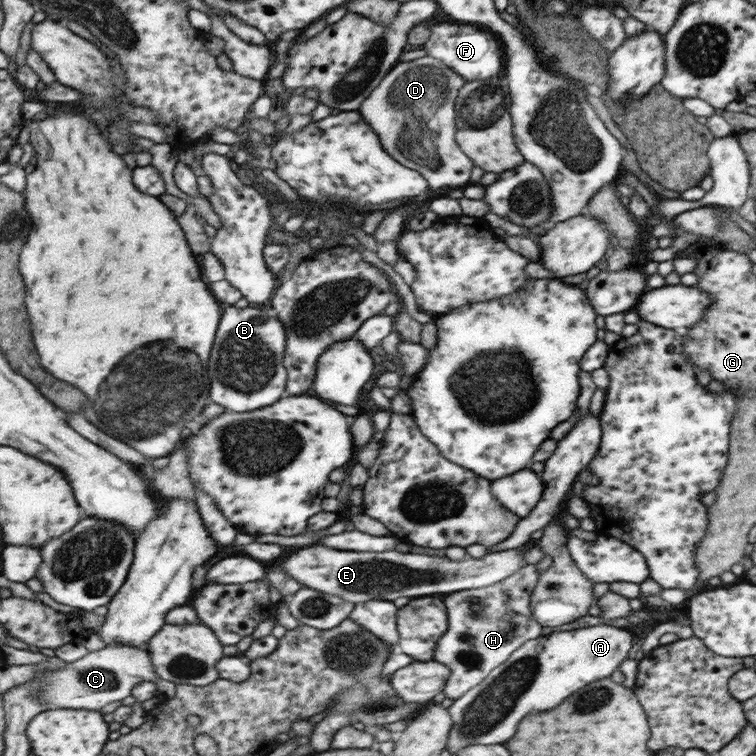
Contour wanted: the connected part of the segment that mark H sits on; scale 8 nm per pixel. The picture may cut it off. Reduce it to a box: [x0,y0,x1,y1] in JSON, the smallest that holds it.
[434,564,543,700]

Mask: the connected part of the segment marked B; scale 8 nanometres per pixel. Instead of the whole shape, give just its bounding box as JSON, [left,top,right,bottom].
[211,304,285,412]

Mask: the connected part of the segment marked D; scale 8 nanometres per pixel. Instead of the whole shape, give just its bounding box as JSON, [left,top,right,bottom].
[356,56,473,190]

